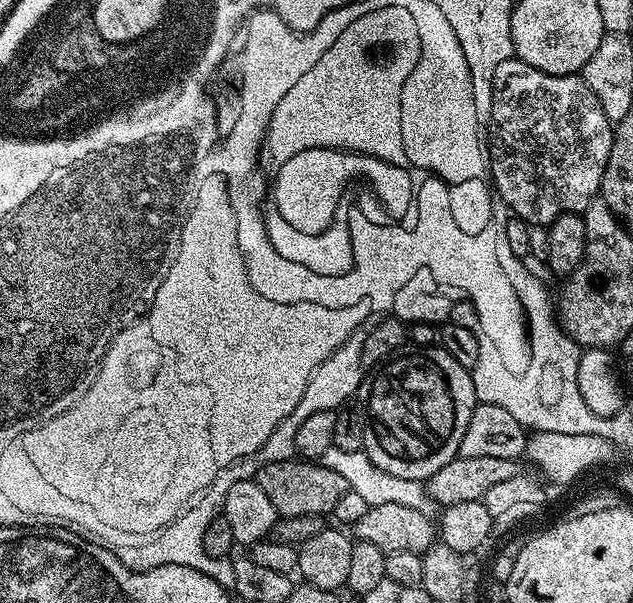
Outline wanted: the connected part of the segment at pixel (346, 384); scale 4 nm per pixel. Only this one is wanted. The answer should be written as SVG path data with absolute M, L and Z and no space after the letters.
M353 331L349 340L345 340L345 344L341 344L341 348L337 348L337 352L333 352L311 373L311 379L301 396L301 400L297 400L297 408L293 408L293 412L289 412L289 416L285 416L285 420L269 436L269 440L265 440L265 444L261 444L261 448L257 448L257 452L238 458L232 466L226 466L223 471L226 474L243 474L248 480L251 480L265 464L294 459L296 457L295 437L297 436L297 428L301 428L301 424L317 412L338 411L340 408L346 407L352 401L350 398L358 392L359 385L361 385L360 390L364 385L365 368L361 364L359 346L365 348L363 334L357 334Z

